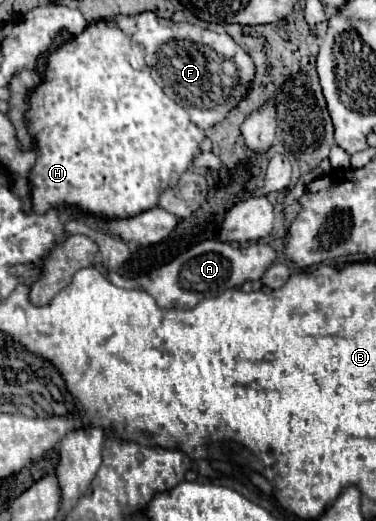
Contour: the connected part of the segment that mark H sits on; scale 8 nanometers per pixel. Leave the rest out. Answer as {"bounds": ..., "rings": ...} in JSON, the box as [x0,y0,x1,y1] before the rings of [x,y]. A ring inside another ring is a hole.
{"bounds":[28,21,204,219],"rings":[[[98,21],[90,27],[86,27],[80,35],[76,35],[72,41],[68,41],[66,45],[62,45],[60,49],[50,53],[48,59],[48,67],[46,67],[46,77],[42,81],[42,85],[38,85],[32,93],[30,93],[30,109],[28,109],[28,125],[30,125],[30,133],[36,137],[36,147],[38,147],[38,161],[34,165],[34,169],[30,171],[30,187],[32,187],[32,207],[36,213],[44,213],[50,207],[56,207],[60,203],[68,203],[74,205],[86,213],[94,213],[94,215],[102,215],[106,219],[112,217],[132,217],[140,211],[152,209],[158,203],[158,197],[166,191],[176,187],[180,173],[184,173],[186,169],[192,167],[192,159],[200,153],[198,143],[204,139],[204,131],[198,129],[190,119],[188,113],[176,105],[170,97],[164,95],[164,91],[154,83],[154,79],[150,77],[146,65],[144,65],[144,51],[142,47],[132,47],[132,43],[126,39],[126,35],[112,23],[106,21]],[[132,55],[138,57],[138,69],[132,65]]]}

